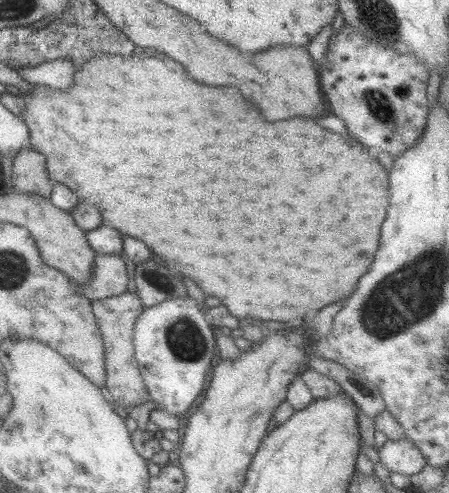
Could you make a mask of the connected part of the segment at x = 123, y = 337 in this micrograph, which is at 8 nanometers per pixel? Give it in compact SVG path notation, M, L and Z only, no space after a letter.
M124 291L118 296L95 300L91 305L104 341L106 394L112 403L123 407L127 404L134 407L140 406L140 404L150 401L150 394L146 390L146 383L140 372L134 346L135 324L145 308L141 298L135 292Z

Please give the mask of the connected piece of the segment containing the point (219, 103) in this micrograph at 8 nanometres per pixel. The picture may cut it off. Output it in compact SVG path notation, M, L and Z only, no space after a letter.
M158 52L158 56L118 56L116 54L99 54L95 56L92 60L85 62L77 71L74 73L74 84L69 90L56 90L55 88L50 88L49 86L42 86L40 84L31 84L34 89L30 93L20 93L25 98L26 101L26 113L24 114L24 120L26 127L30 131L30 143L31 149L40 154L46 156L46 170L48 170L48 176L52 182L60 182L64 184L66 188L70 188L80 199L87 200L92 204L95 204L103 216L105 224L114 227L116 230L120 231L121 234L127 234L142 240L148 244L148 248L152 248L156 254L160 254L162 258L170 260L170 262L176 262L178 266L182 266L182 274L186 274L188 278L192 278L200 288L210 288L210 290L204 290L206 295L218 296L218 298L224 298L222 304L226 304L232 316L239 319L256 319L260 320L274 320L278 322L289 322L293 323L292 318L302 318L308 314L308 310L320 310L328 304L334 304L346 296L350 296L356 286L358 286L358 280L360 276L364 276L372 262L374 262L374 254L380 246L380 226L386 218L386 212L388 212L388 174L386 170L382 168L382 164L368 154L368 148L364 148L360 142L354 142L350 140L348 136L342 136L342 134L336 134L336 132L330 132L322 126L318 126L312 118L304 118L304 116L296 116L296 118L290 118L290 120L278 120L278 122L268 122L264 120L264 114L258 106L254 106L248 98L244 98L236 88L232 86L206 86L206 84L198 84L196 80L192 80L186 72L184 66L180 66L176 60L172 60L169 56L166 56L162 52Z

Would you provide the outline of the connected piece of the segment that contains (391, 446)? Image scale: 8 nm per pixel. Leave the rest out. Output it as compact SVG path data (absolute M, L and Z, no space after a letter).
M408 437L400 440L387 438L386 442L377 449L381 464L390 472L412 476L418 474L427 465L422 451Z

